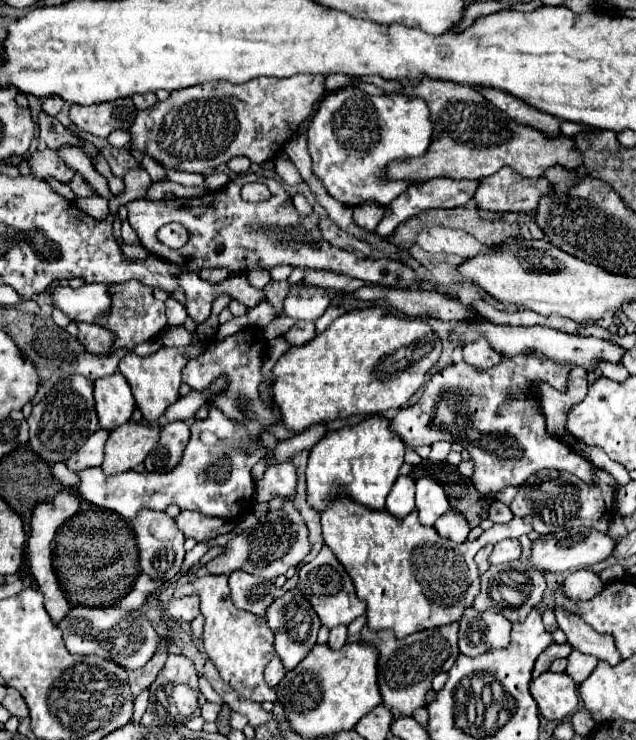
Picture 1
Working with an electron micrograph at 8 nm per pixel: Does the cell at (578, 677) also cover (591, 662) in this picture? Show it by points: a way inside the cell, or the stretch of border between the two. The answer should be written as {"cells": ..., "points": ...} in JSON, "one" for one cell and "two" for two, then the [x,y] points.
{"cells":"one","points":[[584,670]]}

